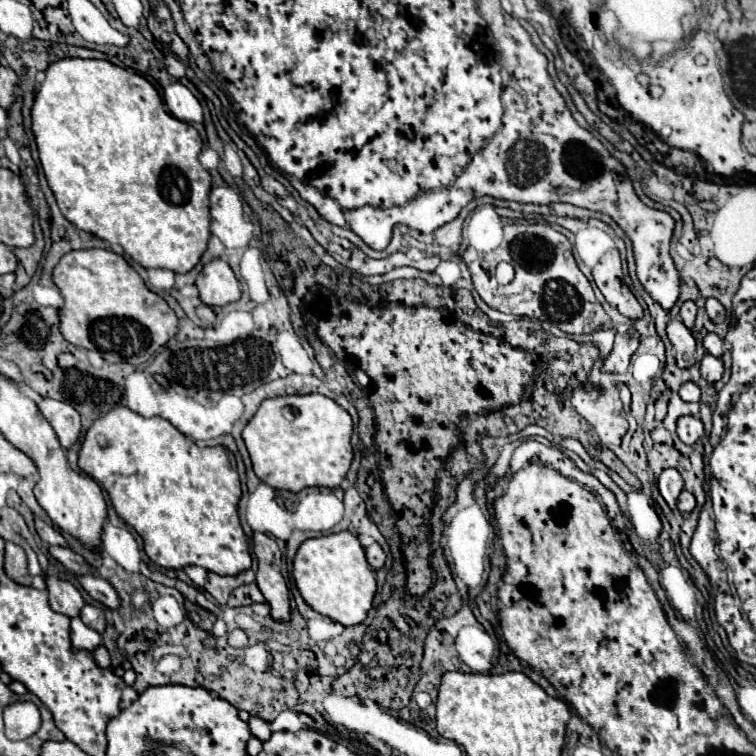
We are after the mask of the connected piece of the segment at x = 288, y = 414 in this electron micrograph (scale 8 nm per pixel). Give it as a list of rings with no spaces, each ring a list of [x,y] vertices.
[[[308,393],[308,395],[282,395],[266,399],[260,405],[258,413],[244,427],[242,437],[250,453],[254,473],[260,477],[260,481],[274,489],[286,489],[298,493],[304,487],[330,487],[330,489],[340,487],[354,457],[354,449],[350,443],[352,431],[354,421],[346,409],[342,409],[334,399],[326,395]]]

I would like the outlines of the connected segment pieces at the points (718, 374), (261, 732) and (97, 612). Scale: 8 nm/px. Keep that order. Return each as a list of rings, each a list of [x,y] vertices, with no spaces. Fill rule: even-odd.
[[[706,353],[702,363],[700,363],[700,375],[708,381],[708,383],[716,383],[722,379],[722,373],[724,373],[724,365],[718,357]]]
[[[250,717],[248,719],[248,725],[250,725],[250,731],[252,731],[252,735],[254,737],[258,737],[260,741],[266,741],[268,737],[270,737],[270,727],[268,727],[268,723],[264,721],[264,719],[260,719],[260,717]]]
[[[86,605],[86,607],[80,611],[80,617],[82,617],[82,621],[84,621],[88,627],[96,629],[98,633],[102,633],[102,631],[104,631],[106,621],[104,621],[104,611],[102,611],[100,607]]]

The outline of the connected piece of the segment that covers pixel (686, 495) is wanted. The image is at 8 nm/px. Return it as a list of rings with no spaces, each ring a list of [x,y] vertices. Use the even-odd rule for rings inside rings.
[[[684,489],[684,491],[680,493],[680,497],[678,497],[678,509],[680,509],[680,511],[692,511],[694,507],[696,507],[694,495]]]

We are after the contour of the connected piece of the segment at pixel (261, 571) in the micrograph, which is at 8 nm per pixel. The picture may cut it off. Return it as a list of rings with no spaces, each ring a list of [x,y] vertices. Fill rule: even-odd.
[[[254,533],[254,553],[258,557],[256,585],[270,605],[272,619],[278,623],[290,621],[290,593],[282,577],[282,553],[276,541],[264,533]]]

